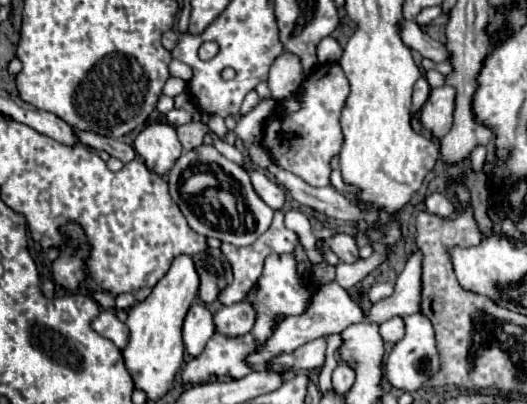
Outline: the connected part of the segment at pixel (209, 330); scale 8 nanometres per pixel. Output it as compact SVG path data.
M197 302L189 308L183 322L183 344L191 356L199 356L207 344L207 340L215 334L215 324L211 320L211 312L205 304Z

